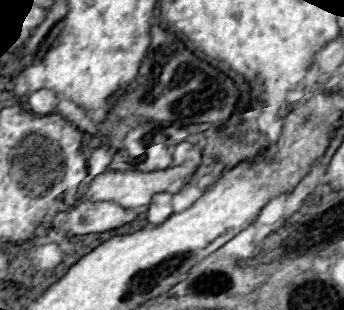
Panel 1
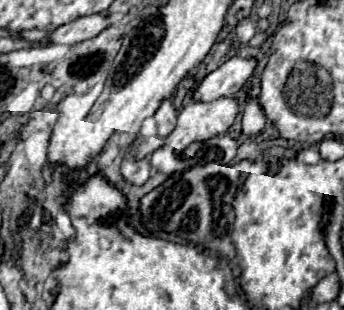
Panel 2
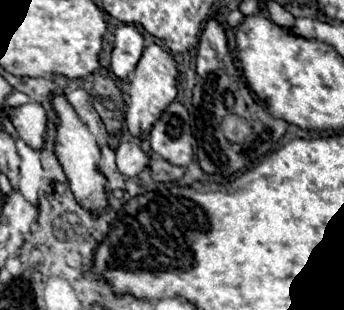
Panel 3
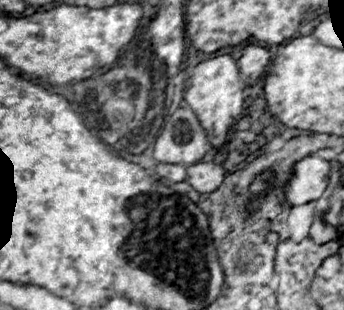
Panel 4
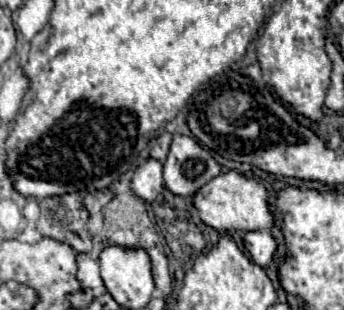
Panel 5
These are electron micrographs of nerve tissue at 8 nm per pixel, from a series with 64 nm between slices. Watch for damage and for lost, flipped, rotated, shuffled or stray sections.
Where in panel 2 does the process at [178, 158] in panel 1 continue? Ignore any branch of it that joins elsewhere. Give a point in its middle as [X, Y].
[137, 172]

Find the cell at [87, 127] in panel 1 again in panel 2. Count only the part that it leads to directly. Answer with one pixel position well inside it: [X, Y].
[310, 156]

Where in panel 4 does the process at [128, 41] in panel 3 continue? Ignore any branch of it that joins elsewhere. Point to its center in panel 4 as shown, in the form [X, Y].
[253, 61]

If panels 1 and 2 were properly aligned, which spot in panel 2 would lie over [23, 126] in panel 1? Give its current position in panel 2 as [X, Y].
[337, 121]

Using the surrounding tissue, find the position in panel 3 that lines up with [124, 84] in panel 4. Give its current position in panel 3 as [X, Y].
[240, 103]

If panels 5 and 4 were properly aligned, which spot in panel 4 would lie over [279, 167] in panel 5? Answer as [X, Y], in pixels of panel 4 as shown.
[177, 48]

